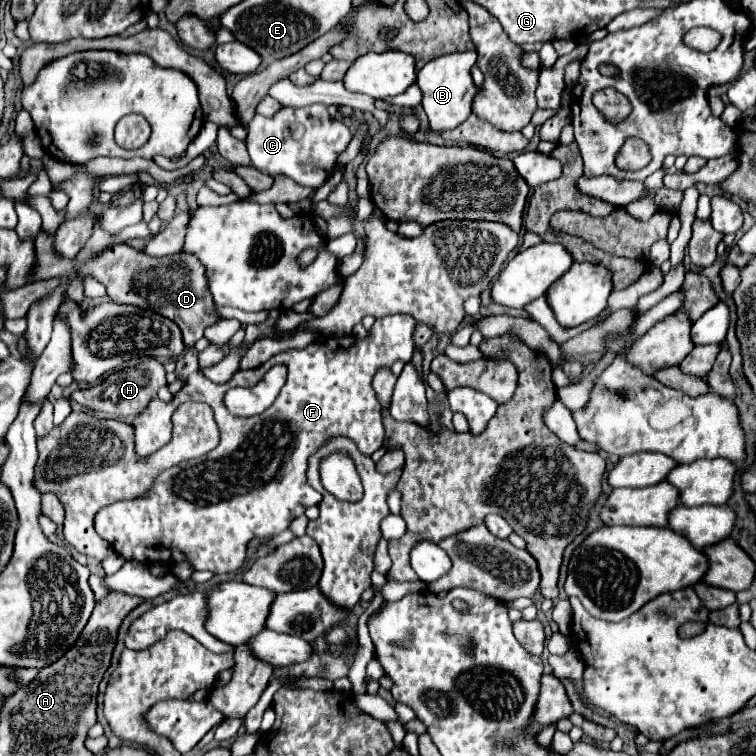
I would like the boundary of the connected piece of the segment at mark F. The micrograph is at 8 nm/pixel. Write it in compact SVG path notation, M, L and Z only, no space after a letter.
M394 314L394 316L378 318L366 338L356 338L356 336L324 338L302 350L288 350L286 354L272 356L268 362L264 362L258 368L270 368L274 364L286 362L288 380L280 396L272 404L272 408L252 418L232 416L222 404L226 386L224 384L216 386L200 372L194 372L184 384L184 388L172 398L172 402L164 404L162 400L156 398L134 420L136 454L148 456L150 452L156 452L160 446L164 446L170 440L170 432L172 432L170 418L174 410L188 400L206 402L214 410L214 418L220 430L220 444L212 452L200 458L180 462L178 466L164 470L144 498L104 506L96 514L96 532L106 542L110 542L110 546L126 560L144 562L150 558L150 552L156 552L156 556L160 556L168 564L190 560L196 570L210 570L214 574L238 570L246 558L246 546L252 538L276 536L282 530L286 530L294 518L302 516L308 506L320 504L322 500L320 492L316 492L306 480L308 456L312 456L318 448L322 448L328 440L336 436L350 438L358 446L358 450L366 456L372 456L384 444L382 406L374 394L372 378L378 372L378 368L390 368L396 360L402 360L404 364L410 362L416 350L416 346L412 344L414 330L416 330L416 320L412 316Z

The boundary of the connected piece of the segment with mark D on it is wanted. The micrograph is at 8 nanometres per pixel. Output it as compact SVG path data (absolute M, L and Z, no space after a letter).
M116 244L104 250L104 254L90 258L78 272L90 274L98 282L102 282L114 302L156 310L158 314L176 322L182 330L186 348L192 348L194 342L204 336L204 330L220 320L214 298L212 294L208 294L206 268L194 254L176 252L156 258L138 252L128 244Z

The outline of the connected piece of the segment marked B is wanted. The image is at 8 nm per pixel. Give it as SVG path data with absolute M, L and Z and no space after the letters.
M456 52L456 54L444 54L434 60L430 60L420 72L418 72L418 88L422 90L422 108L430 120L430 128L434 132L450 130L462 124L472 110L472 98L478 94L476 84L470 76L470 66L474 66L476 54L474 52Z

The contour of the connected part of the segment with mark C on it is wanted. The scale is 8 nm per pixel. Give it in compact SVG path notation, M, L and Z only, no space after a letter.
M312 104L304 108L284 108L272 118L256 114L248 124L246 146L252 166L258 170L270 176L288 174L300 186L320 188L336 168L336 158L350 140L352 134L346 124L330 118L326 106Z

